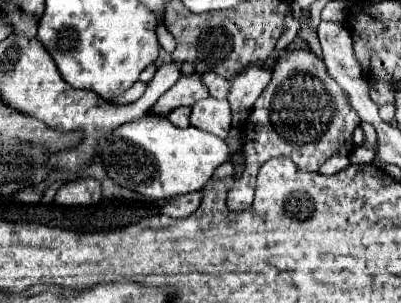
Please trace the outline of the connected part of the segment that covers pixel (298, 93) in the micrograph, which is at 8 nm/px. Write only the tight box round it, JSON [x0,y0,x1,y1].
[227,49,361,213]

